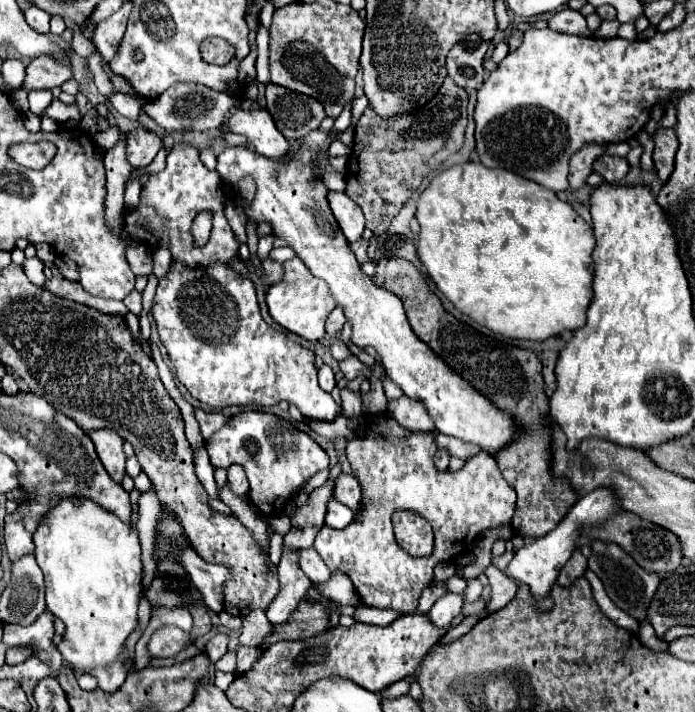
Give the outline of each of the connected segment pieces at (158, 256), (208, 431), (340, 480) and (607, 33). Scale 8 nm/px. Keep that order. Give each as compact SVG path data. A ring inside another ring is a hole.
M161 248L153 251L153 273L158 279L164 277L172 263L172 256L168 249Z
M196 407L194 415L196 415L196 421L200 423L200 431L202 431L204 439L208 439L212 433L216 433L226 423L226 417L222 413L218 413L218 411L208 413L208 411Z
M340 473L334 481L334 499L338 499L340 503L348 505L350 509L358 509L358 501L360 501L360 495L362 495L362 489L360 489L360 483L356 481L354 475L346 475L346 473Z
M604 21L604 23L600 25L600 29L596 31L596 35L598 35L598 37L604 37L604 39L612 39L612 37L616 37L618 27L620 27L618 21Z

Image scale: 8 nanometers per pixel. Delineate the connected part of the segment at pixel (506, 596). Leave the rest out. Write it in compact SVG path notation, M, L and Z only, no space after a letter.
M492 564L484 573L486 573L490 587L492 587L492 599L488 601L488 609L490 609L490 613L494 613L494 611L506 607L516 597L518 583L510 581L504 573L500 573Z

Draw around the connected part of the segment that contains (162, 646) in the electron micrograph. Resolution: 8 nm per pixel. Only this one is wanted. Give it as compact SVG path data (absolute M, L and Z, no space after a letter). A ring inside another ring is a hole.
M166 625L154 631L148 643L148 651L152 657L176 657L188 645L192 645L188 633L184 633L174 625Z

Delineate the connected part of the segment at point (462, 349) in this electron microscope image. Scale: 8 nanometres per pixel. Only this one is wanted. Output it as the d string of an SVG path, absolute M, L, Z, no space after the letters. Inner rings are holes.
M386 257L378 261L372 281L402 299L412 331L420 341L424 341L450 369L462 375L474 389L486 395L498 409L504 409L516 417L522 433L512 445L498 451L496 455L504 479L518 493L512 531L530 539L542 537L552 531L564 519L568 509L578 501L578 495L564 477L554 477L550 473L550 429L546 427L548 397L544 395L542 365L536 353L506 345L494 337L486 337L470 325L454 319L442 307L436 293L428 287L424 275L406 259Z

